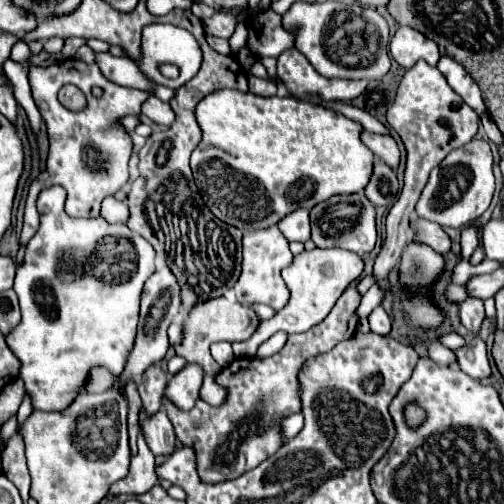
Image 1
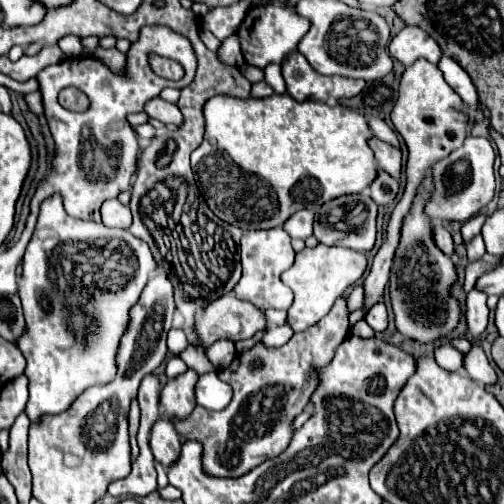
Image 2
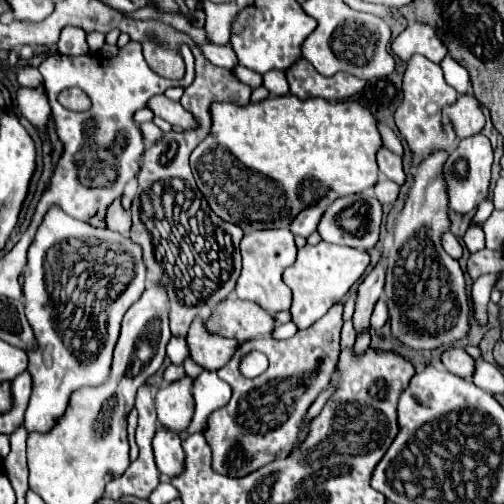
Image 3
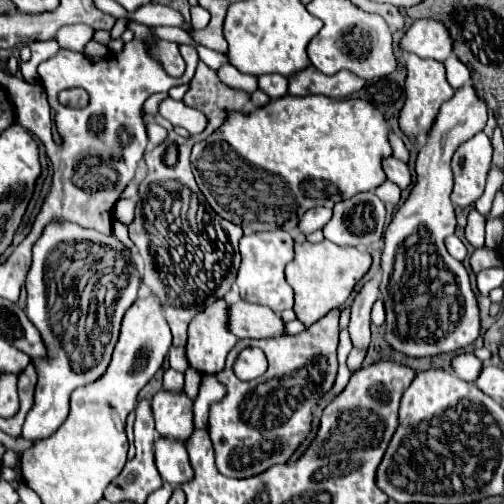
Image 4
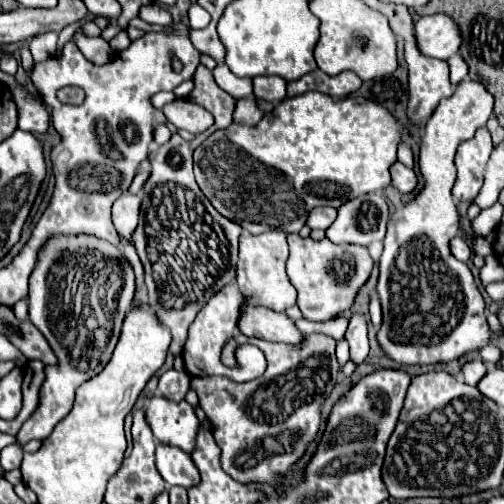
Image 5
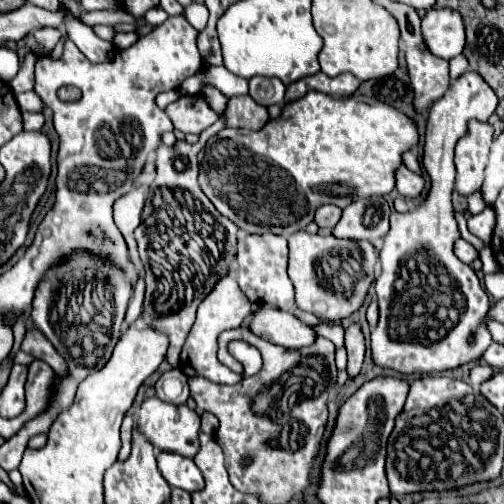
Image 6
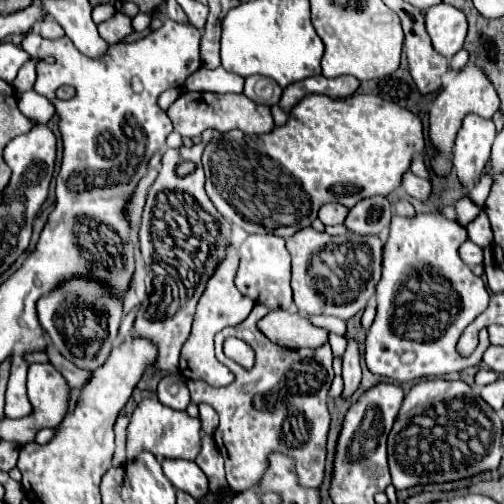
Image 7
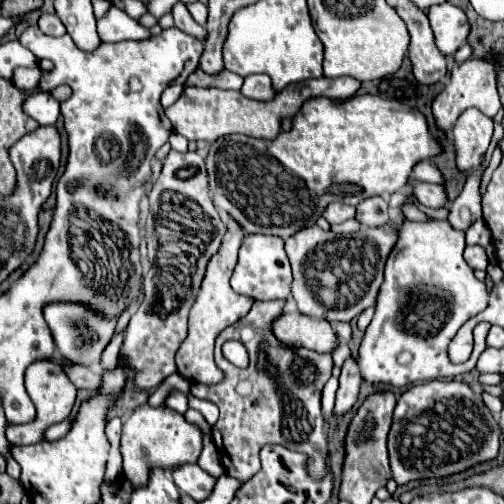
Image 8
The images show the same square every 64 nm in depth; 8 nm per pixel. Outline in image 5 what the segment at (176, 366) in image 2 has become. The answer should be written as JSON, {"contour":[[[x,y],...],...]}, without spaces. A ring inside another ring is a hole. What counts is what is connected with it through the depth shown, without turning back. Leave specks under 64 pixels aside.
{"contour":[[[176,370],[164,372],[160,376],[158,390],[162,396],[170,400],[182,400],[188,390],[188,372],[176,372]]]}

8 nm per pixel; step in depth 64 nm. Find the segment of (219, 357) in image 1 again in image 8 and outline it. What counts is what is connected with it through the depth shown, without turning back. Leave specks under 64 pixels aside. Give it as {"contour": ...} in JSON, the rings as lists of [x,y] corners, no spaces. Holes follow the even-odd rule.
{"contour":[[[228,220],[228,234],[220,246],[220,252],[208,262],[208,270],[206,276],[202,280],[202,288],[200,294],[190,310],[190,322],[188,322],[188,338],[182,342],[178,354],[176,354],[176,364],[178,364],[178,372],[188,378],[190,382],[198,382],[198,384],[218,384],[220,380],[224,380],[224,372],[220,372],[220,368],[216,368],[214,362],[214,340],[216,336],[230,324],[242,320],[254,300],[248,296],[240,296],[232,290],[230,286],[230,276],[234,272],[236,260],[238,260],[238,248],[240,248],[240,226],[234,220]]]}

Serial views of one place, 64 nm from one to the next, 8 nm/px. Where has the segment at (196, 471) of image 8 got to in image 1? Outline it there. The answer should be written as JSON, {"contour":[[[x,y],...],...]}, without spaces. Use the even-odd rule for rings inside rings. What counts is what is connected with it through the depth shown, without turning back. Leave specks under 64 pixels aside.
{"contour":[[[144,406],[140,408],[140,428],[144,432],[144,440],[148,448],[158,456],[158,454],[172,454],[176,446],[176,436],[170,418],[166,412],[156,412],[156,416],[148,416],[144,412]]]}

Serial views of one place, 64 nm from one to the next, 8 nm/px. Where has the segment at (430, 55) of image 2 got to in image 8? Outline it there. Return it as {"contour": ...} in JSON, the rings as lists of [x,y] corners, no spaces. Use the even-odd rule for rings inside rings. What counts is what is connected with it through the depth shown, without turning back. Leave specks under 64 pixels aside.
{"contour":[[[448,2],[432,6],[428,10],[428,20],[436,38],[436,46],[444,56],[452,56],[466,42],[470,24],[460,8]]]}

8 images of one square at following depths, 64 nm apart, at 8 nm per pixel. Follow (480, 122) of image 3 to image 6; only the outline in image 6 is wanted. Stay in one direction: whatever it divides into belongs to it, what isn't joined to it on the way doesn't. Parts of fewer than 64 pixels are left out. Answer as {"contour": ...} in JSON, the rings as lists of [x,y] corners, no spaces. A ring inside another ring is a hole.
{"contour":[[[468,70],[452,82],[448,96],[442,96],[430,108],[422,156],[422,166],[432,182],[430,192],[418,208],[404,214],[392,212],[390,232],[380,250],[382,272],[374,286],[380,304],[380,322],[370,336],[372,358],[378,366],[402,374],[452,370],[480,358],[492,340],[486,328],[486,314],[490,310],[488,294],[474,270],[452,252],[454,240],[460,238],[452,208],[452,190],[456,142],[468,134],[468,120],[486,122],[496,110],[496,104],[494,90],[482,76]]]}

